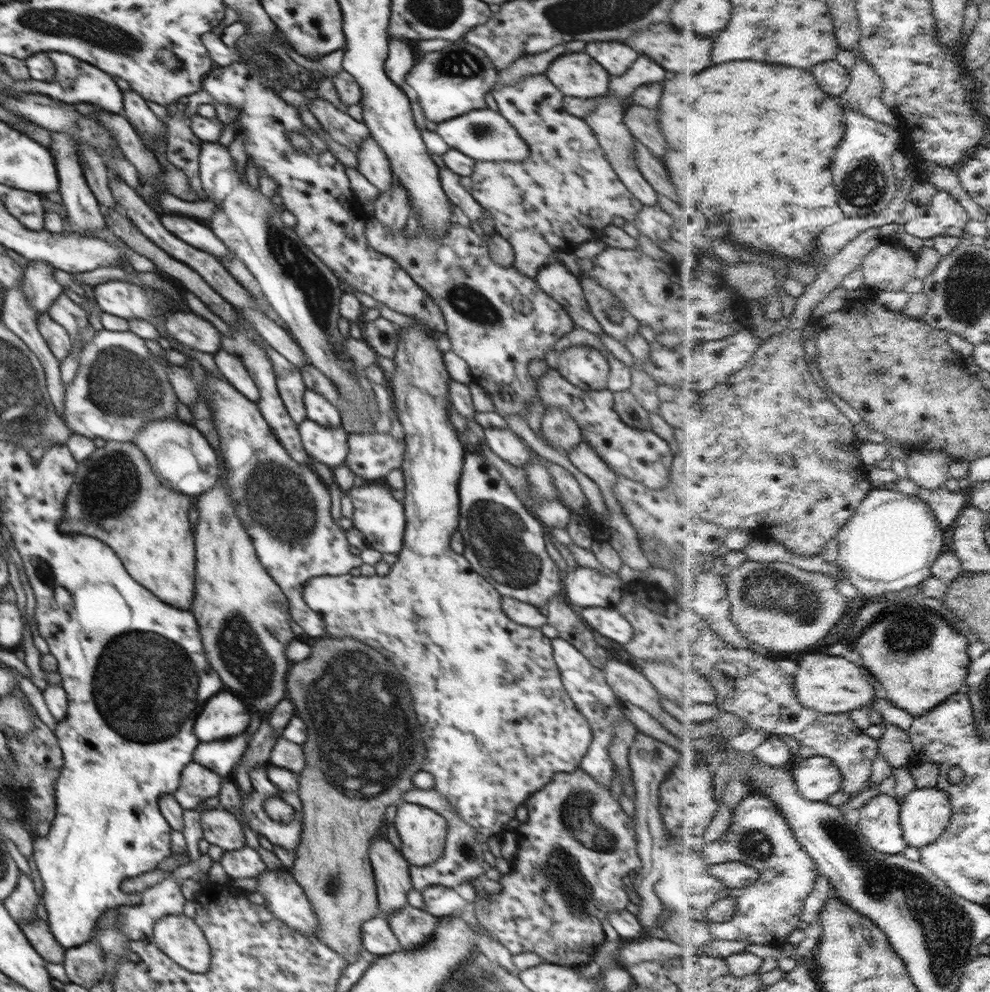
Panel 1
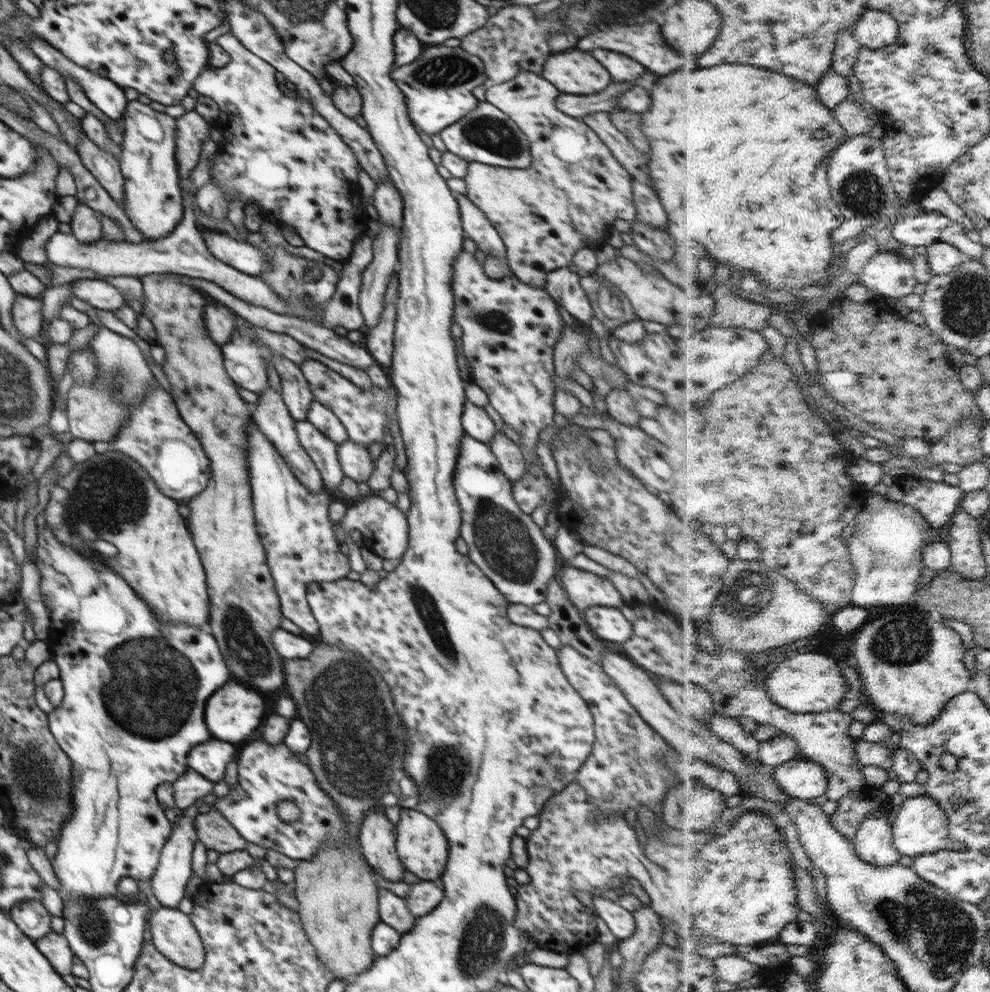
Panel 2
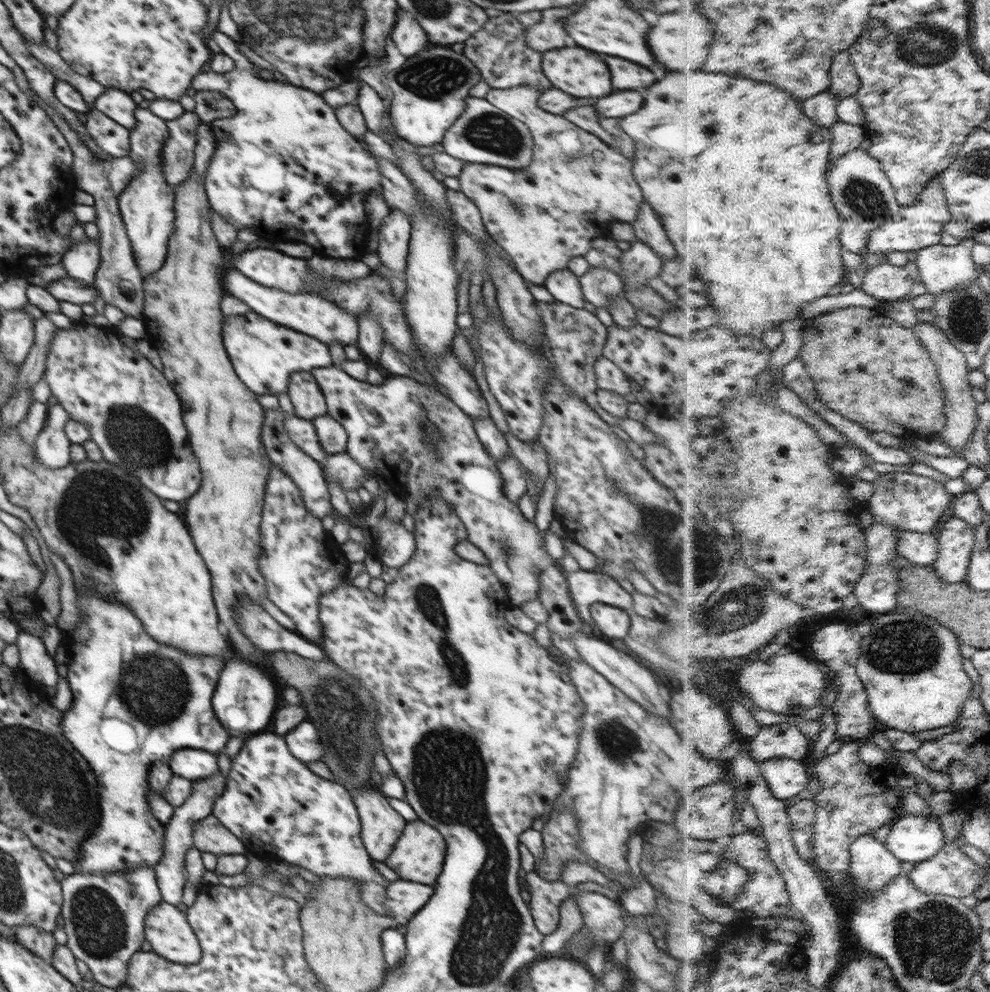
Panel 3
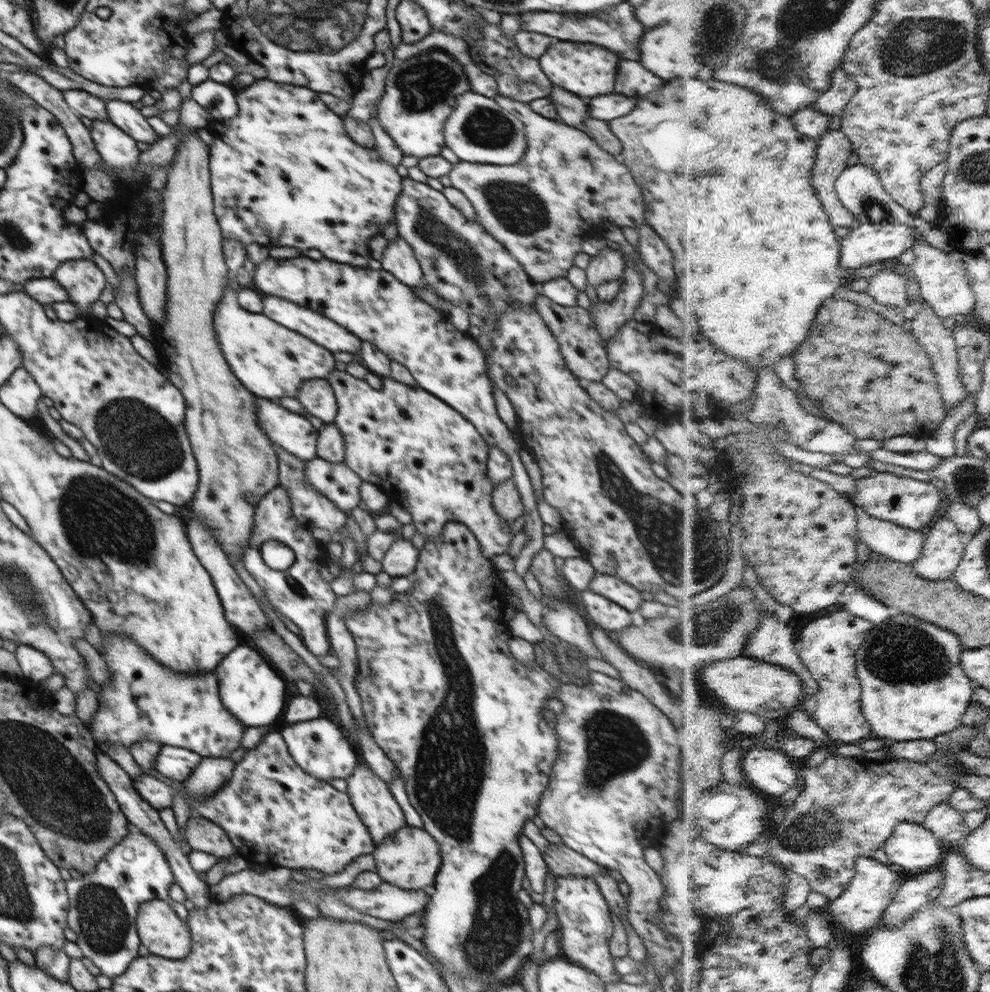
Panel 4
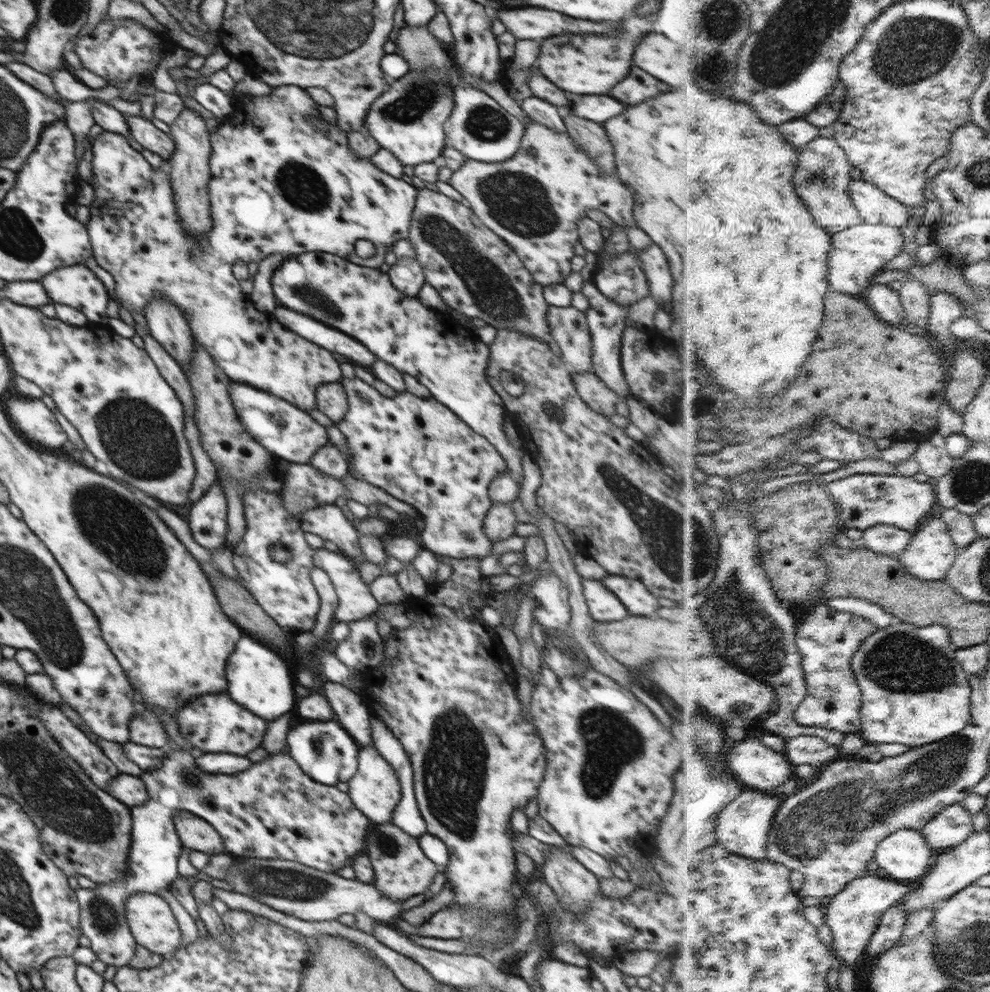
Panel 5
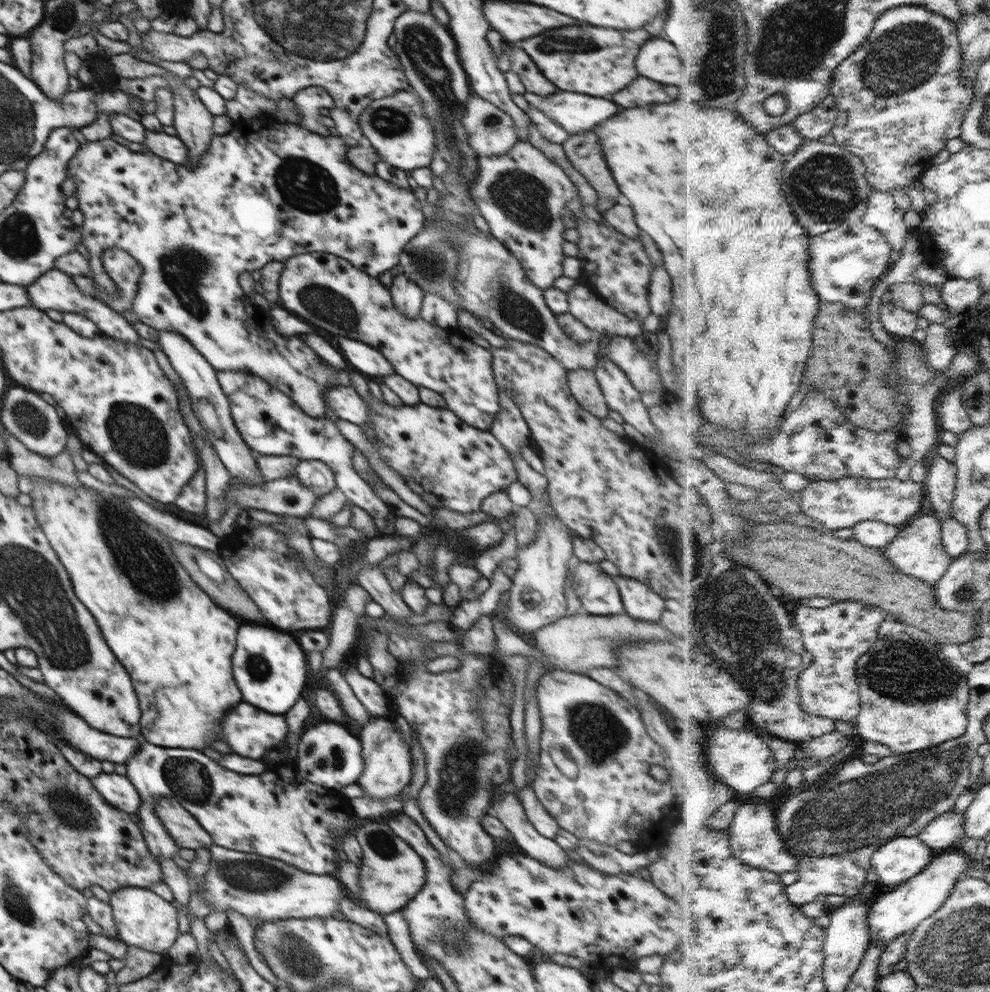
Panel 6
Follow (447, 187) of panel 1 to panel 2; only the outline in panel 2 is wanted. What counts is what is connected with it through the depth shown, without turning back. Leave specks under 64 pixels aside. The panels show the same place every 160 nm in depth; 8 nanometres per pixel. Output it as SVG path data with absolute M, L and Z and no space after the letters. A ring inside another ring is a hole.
M458 194L457 201L465 238L470 238L487 258L507 257L502 237L486 215L464 194Z

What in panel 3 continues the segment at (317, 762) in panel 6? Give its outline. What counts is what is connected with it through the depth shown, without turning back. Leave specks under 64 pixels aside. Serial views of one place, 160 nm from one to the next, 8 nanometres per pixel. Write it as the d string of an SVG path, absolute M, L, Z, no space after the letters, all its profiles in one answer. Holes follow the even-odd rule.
M302 722L285 735L284 740L288 751L294 758L300 760L304 765L322 761L324 757L324 746L320 744L318 730L312 722Z

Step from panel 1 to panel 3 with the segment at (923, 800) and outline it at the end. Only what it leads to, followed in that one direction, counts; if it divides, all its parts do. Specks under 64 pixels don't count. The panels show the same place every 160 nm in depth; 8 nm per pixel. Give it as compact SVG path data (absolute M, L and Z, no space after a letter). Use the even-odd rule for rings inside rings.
M934 812L930 816L909 814L894 824L887 845L903 861L930 860L946 848L946 832Z

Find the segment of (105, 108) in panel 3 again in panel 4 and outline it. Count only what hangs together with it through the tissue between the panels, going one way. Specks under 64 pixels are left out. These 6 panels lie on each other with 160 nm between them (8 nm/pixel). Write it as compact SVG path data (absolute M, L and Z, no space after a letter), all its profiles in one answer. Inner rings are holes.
M110 99L105 105L112 124L121 128L136 142L152 145L159 139L159 134L148 124L147 118L131 102Z

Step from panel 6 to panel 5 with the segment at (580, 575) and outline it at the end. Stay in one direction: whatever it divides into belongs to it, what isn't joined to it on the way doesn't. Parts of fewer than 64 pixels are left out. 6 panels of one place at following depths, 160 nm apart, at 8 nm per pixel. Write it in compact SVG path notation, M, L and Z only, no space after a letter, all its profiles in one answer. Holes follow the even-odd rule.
M581 579L581 585L587 607L595 621L619 621L630 614L622 601L601 580Z

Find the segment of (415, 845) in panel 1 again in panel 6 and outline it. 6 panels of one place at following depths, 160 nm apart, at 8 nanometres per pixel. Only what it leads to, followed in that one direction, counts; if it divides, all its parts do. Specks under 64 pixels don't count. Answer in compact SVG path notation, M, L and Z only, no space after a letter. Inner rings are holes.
M366 821L353 833L363 850L362 860L358 865L360 869L360 893L358 900L364 902L368 910L381 915L401 910L426 884L426 868L422 857L416 854L412 846L404 842L399 836L396 836L394 831L385 823Z

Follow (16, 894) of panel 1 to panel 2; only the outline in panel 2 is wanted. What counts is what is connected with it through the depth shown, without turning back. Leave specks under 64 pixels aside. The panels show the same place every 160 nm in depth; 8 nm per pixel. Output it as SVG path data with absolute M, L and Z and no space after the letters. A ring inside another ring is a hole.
M25 900L11 908L11 919L28 937L36 941L51 931L51 914L46 911L40 900Z

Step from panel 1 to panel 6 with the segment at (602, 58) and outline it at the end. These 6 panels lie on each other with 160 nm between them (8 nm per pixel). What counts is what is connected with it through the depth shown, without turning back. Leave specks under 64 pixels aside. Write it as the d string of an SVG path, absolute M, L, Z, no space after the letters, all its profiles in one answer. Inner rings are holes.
M636 78L630 86L626 86L624 90L616 92L612 96L612 100L624 108L634 108L640 104L662 104L662 102L672 102L676 100L678 90L674 86L668 86L668 94L666 88L662 84L656 84L648 78Z

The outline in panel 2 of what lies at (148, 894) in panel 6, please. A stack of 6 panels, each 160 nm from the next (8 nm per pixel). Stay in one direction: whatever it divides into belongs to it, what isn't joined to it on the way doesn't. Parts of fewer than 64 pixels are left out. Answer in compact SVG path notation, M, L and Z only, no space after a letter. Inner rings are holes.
M161 907L149 919L153 945L174 964L198 970L204 964L204 947L189 914Z

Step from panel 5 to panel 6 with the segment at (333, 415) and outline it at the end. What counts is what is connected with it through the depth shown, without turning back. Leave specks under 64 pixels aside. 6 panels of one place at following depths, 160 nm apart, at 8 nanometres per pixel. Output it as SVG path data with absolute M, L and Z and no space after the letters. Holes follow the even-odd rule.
M334 386L326 391L326 403L338 418L367 426L369 410L352 386Z

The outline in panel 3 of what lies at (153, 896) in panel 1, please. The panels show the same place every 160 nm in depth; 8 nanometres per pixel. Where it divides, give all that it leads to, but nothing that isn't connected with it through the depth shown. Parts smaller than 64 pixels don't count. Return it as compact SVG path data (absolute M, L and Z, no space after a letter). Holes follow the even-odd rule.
M219 771L216 776L204 778L204 780L194 781L194 787L191 790L190 797L186 798L183 805L175 808L174 815L165 827L164 855L156 864L156 882L160 889L164 901L176 906L181 903L182 893L187 882L188 874L184 865L186 851L193 846L193 826L196 821L212 815L214 802L221 797L224 792L227 778Z

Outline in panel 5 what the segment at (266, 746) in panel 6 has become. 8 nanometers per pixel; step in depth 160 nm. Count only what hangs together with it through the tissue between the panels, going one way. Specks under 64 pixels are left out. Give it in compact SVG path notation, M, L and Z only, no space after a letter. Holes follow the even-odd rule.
M211 692L193 698L189 702L186 708L177 712L176 719L179 724L179 733L193 748L204 753L228 753L246 757L262 744L269 721L260 718L257 714L252 714L252 711L234 702L227 693Z

